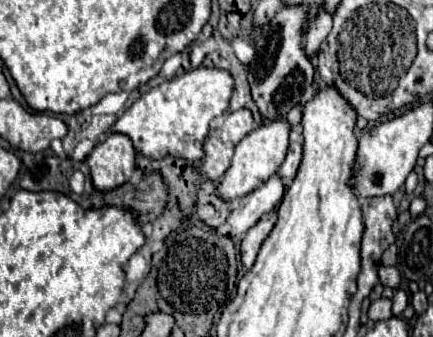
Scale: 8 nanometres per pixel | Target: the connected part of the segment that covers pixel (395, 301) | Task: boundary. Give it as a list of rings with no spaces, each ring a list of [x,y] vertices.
[[[396,287],[396,289],[394,289],[394,297],[392,297],[392,313],[398,317],[398,315],[406,309],[406,305],[408,305],[408,295],[406,295],[406,291],[400,289],[400,287]]]

